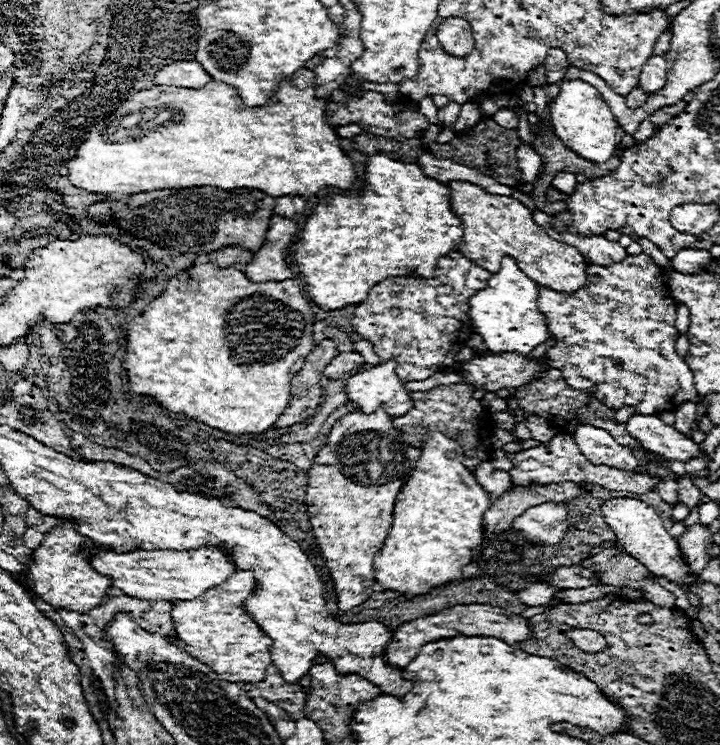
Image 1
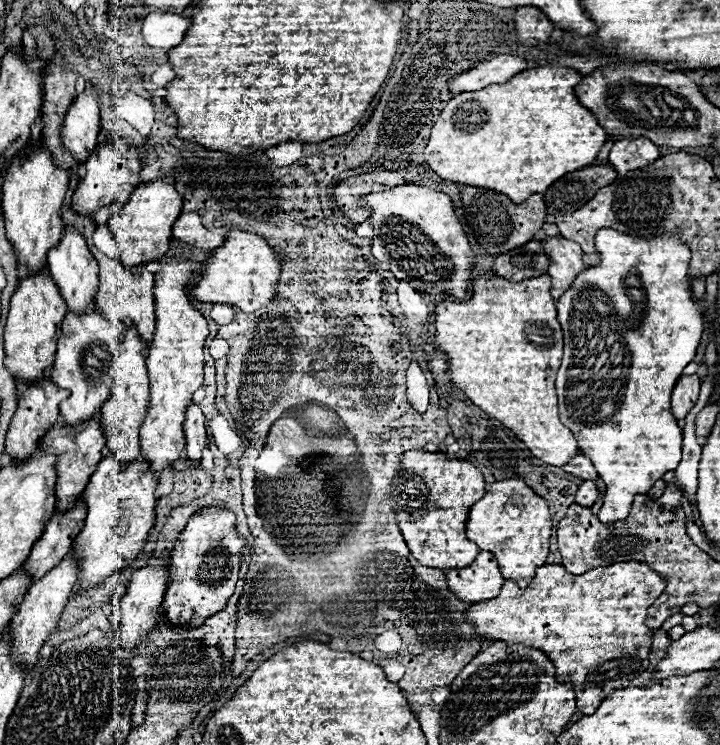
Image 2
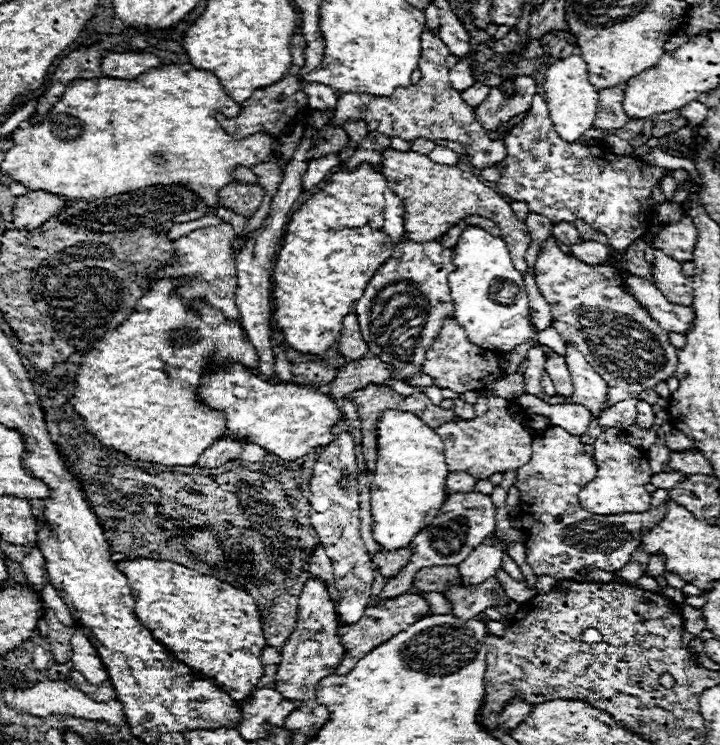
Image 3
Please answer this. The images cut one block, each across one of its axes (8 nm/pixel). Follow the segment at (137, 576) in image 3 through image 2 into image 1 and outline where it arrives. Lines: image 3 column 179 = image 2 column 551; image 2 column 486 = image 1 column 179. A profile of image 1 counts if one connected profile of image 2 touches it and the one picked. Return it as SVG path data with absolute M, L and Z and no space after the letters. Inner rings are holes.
M234 572L234 576L230 576L218 588L208 588L206 592L202 592L202 596L194 600L178 600L170 610L176 638L184 642L184 650L202 664L210 666L214 672L220 674L222 680L228 682L256 684L258 680L262 680L268 664L272 662L268 658L268 648L272 640L242 608L242 602L252 594L254 586L256 584L252 572ZM254 654L266 658L256 658Z

